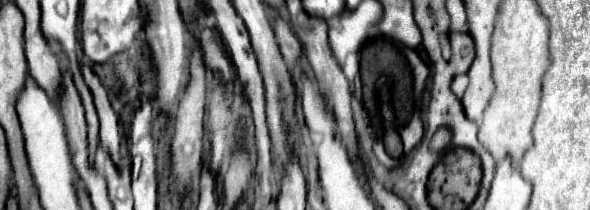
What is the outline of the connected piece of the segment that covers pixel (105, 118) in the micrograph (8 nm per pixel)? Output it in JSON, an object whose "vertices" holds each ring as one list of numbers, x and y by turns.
{"vertices":[[83,75,87,87,91,89,95,109,99,113,99,123,101,123,101,143,109,151,109,155,115,159,115,163,121,163,119,155,119,143,121,143,121,133,119,133,119,119,115,111,111,109,109,97,105,95,105,87,101,85,97,75]]}

